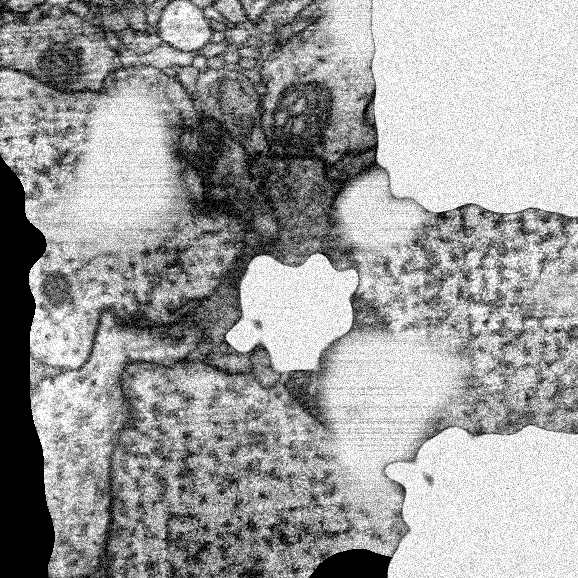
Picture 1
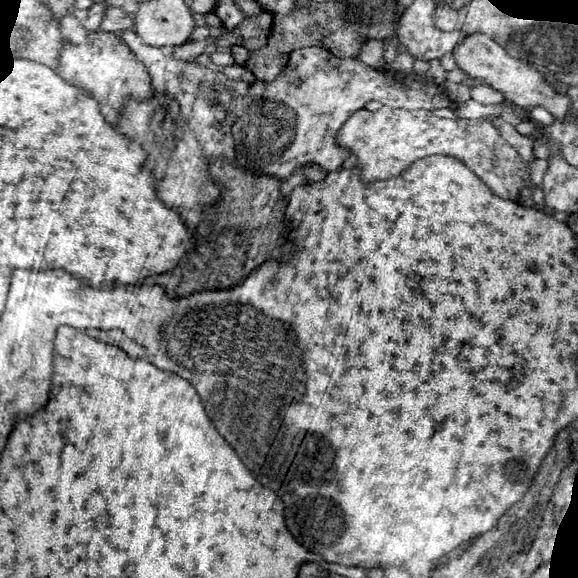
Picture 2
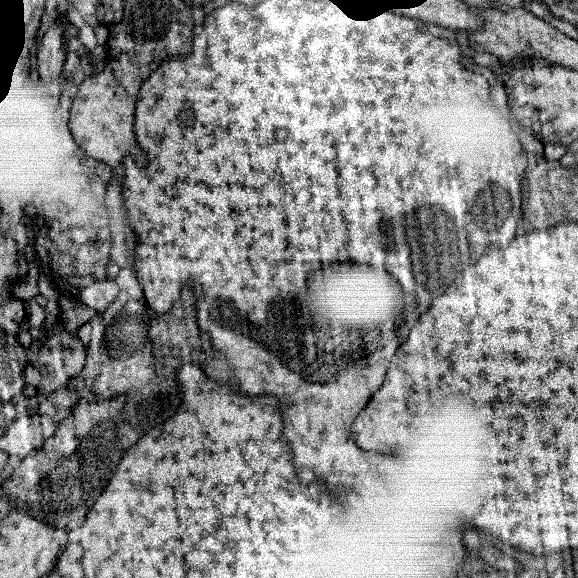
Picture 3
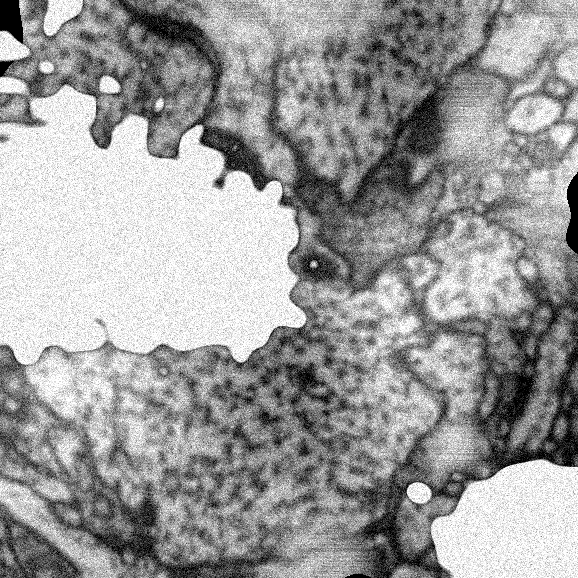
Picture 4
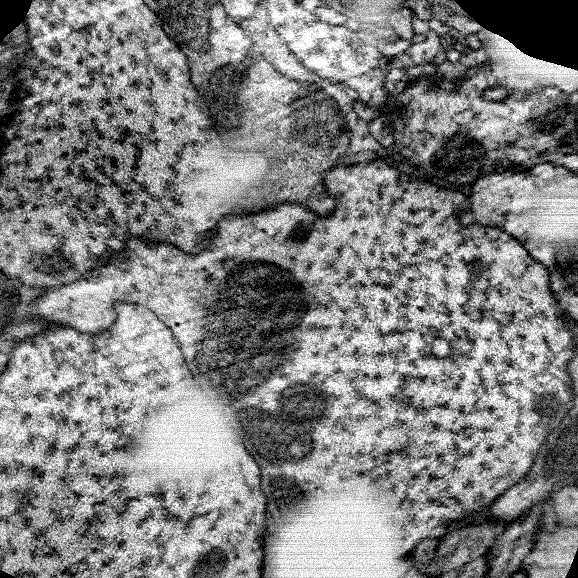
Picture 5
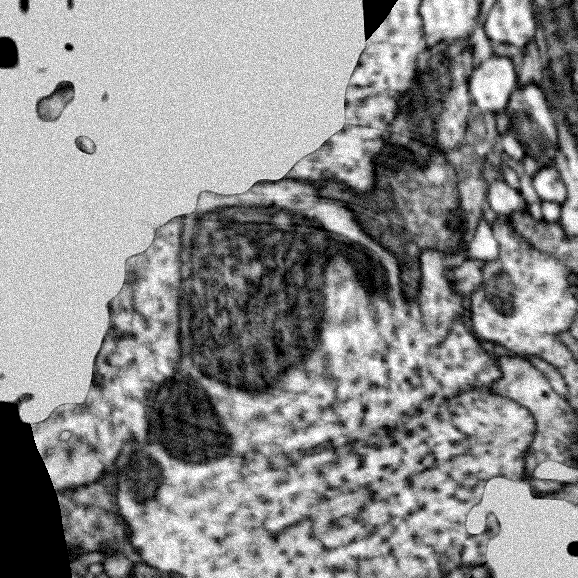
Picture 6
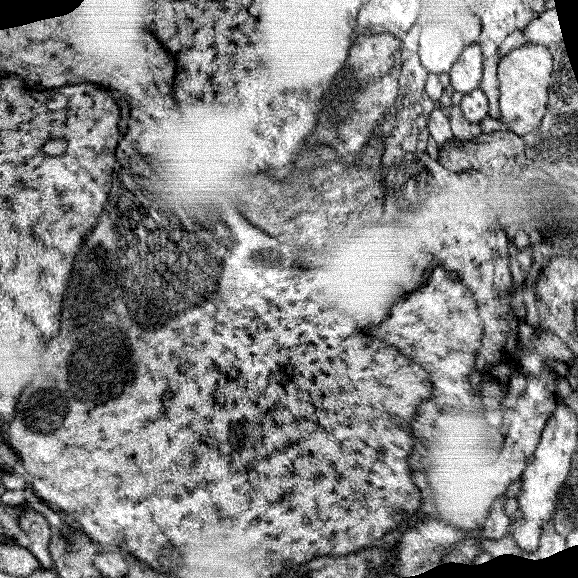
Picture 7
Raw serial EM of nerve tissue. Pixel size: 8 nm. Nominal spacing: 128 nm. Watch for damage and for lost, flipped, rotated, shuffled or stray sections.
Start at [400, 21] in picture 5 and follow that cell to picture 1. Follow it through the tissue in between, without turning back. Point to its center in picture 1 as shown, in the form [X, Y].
[227, 3]

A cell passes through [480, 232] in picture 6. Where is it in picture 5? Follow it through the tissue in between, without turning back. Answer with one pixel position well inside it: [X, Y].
[358, 440]

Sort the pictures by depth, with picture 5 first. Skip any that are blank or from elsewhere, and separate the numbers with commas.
5, 3, 6, 4, 7, 2, 1

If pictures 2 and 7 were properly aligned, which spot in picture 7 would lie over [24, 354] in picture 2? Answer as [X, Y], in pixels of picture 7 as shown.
[77, 58]

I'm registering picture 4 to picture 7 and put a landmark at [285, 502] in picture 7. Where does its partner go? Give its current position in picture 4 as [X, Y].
[240, 499]

